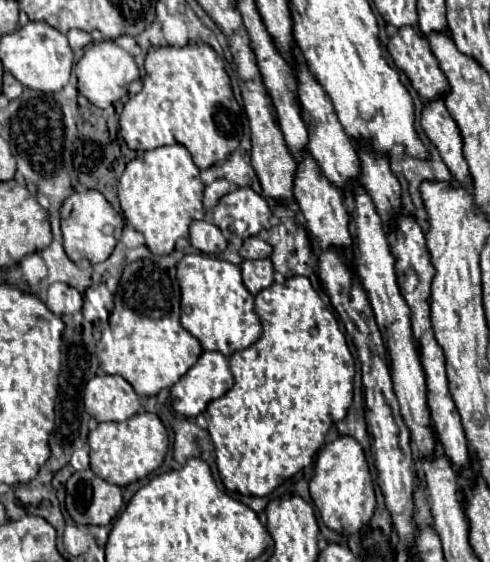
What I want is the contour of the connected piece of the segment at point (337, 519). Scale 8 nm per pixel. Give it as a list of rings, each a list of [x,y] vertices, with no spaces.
[[[340,435],[338,439],[322,447],[316,459],[314,477],[310,481],[310,495],[320,511],[324,525],[340,535],[352,535],[370,521],[376,507],[374,483],[368,471],[364,451],[354,437]]]

